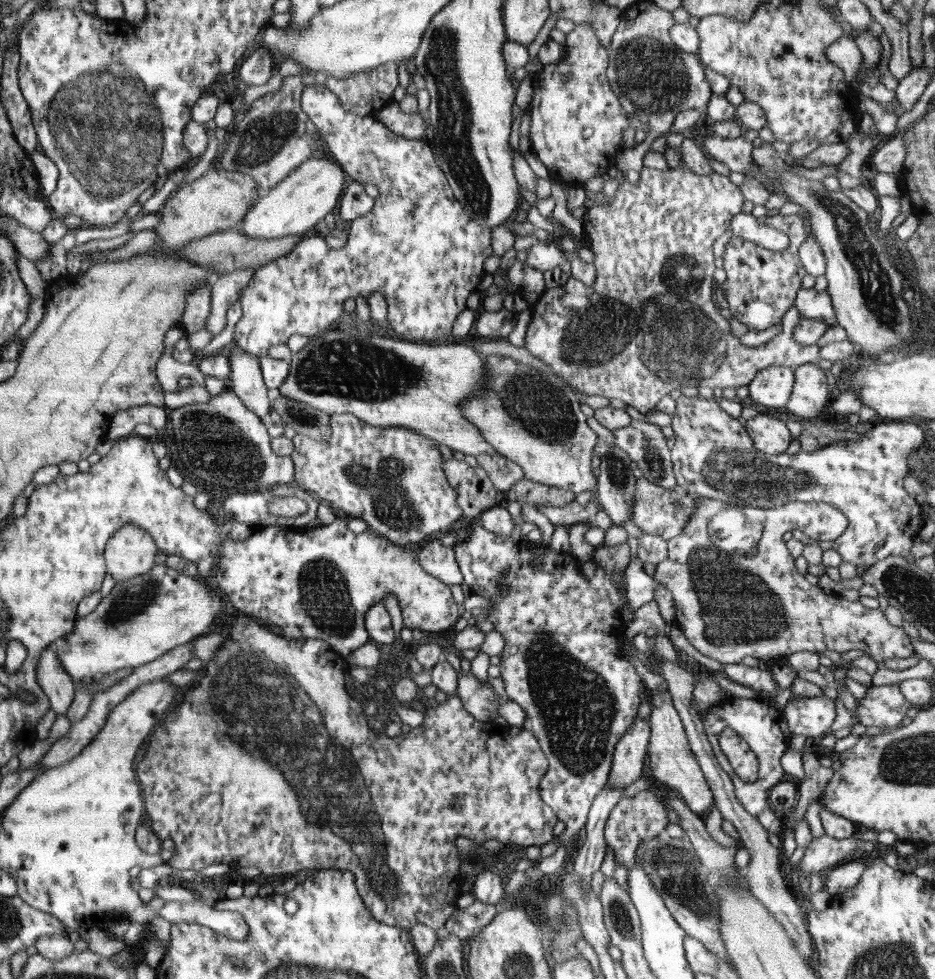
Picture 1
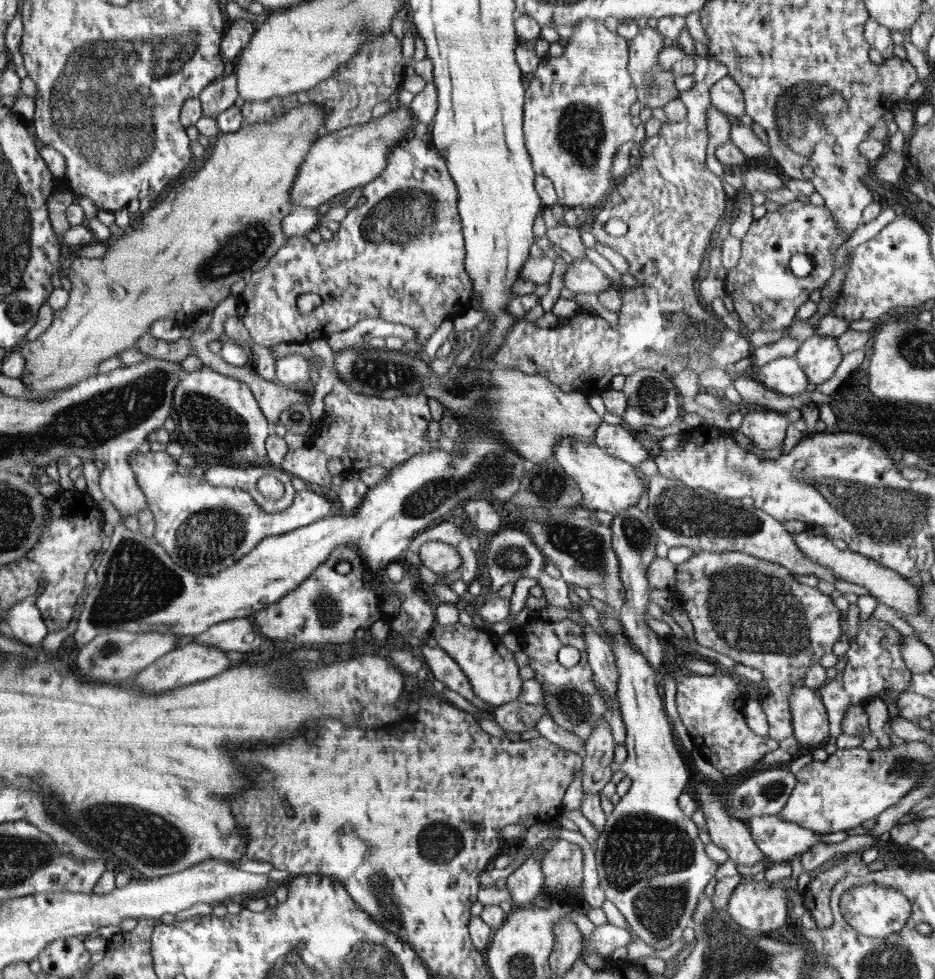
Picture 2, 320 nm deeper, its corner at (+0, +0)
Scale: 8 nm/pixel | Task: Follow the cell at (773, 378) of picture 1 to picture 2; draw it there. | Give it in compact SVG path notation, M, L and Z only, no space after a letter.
M795 356L777 359L758 368L756 376L766 388L788 396L804 392L809 384Z

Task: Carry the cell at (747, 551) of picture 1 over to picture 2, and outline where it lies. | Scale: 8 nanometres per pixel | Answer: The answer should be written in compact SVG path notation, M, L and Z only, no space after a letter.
M694 552L688 562L677 565L676 582L670 588L671 594L682 594L684 611L694 627L693 639L720 654L735 658L738 664L750 665L760 670L765 677L761 687L765 697L761 706L769 725L767 737L778 743L793 737L788 704L790 693L805 684L803 677L808 667L818 662L823 654L832 653L832 646L841 637L840 621L845 620L845 615L840 616L830 595L822 593L817 587L801 584L787 568L779 564L745 552Z

